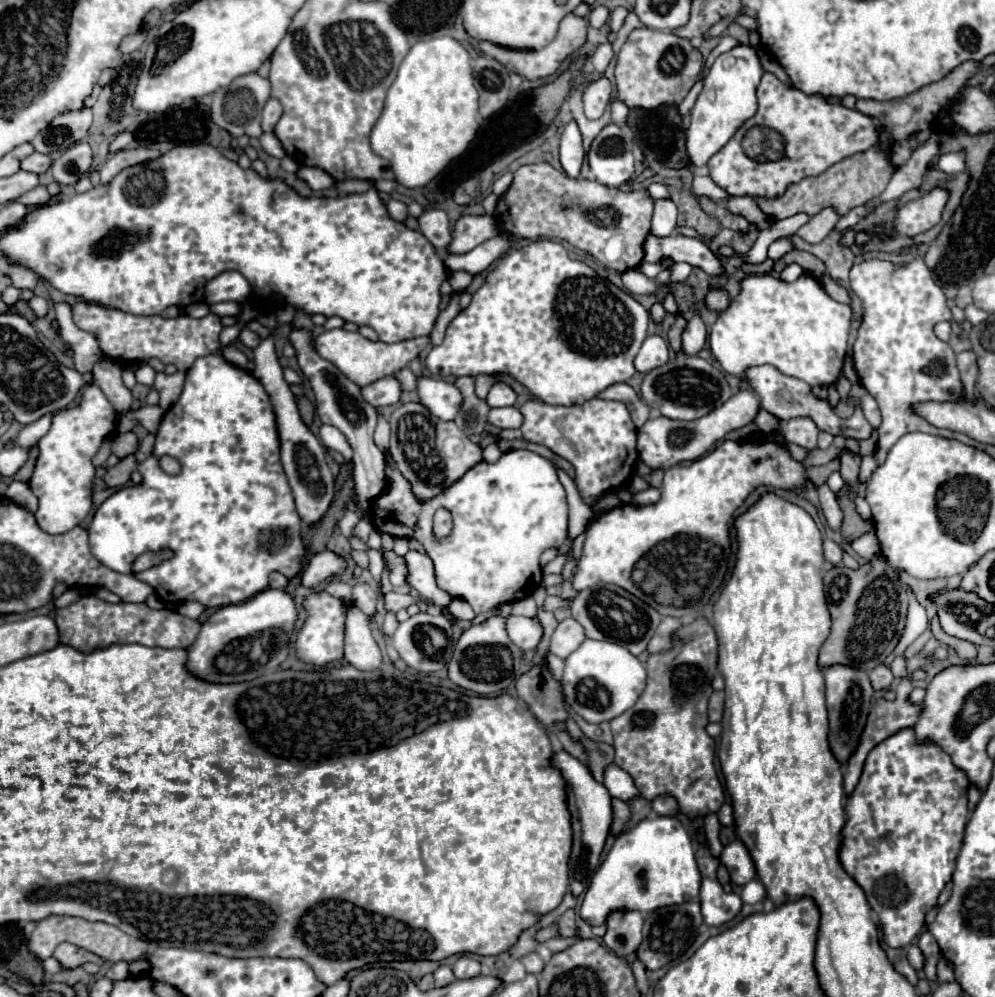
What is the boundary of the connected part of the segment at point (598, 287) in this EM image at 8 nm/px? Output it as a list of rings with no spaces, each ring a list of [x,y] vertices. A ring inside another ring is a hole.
[[[536,240],[526,244],[524,248],[512,250],[510,254],[506,254],[504,258],[498,260],[498,264],[488,272],[484,284],[472,294],[472,302],[468,308],[464,308],[446,328],[446,336],[444,342],[440,346],[434,346],[430,350],[430,354],[426,356],[426,368],[430,374],[434,376],[480,376],[480,374],[508,374],[514,380],[518,380],[522,386],[526,386],[530,390],[530,394],[546,404],[552,406],[574,406],[574,404],[582,404],[590,398],[594,398],[598,392],[606,390],[612,384],[618,382],[626,382],[636,370],[634,370],[634,358],[644,342],[644,338],[648,336],[648,324],[650,324],[650,316],[646,312],[646,308],[642,304],[638,304],[630,294],[626,294],[624,290],[616,288],[612,282],[600,278],[590,266],[586,266],[580,260],[572,260],[566,252],[566,248],[558,242],[552,240]]]

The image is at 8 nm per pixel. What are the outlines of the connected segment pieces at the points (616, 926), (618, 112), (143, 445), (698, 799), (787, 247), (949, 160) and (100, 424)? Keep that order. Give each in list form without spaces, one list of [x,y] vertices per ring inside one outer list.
[[[614,912],[606,922],[604,944],[618,958],[634,954],[642,942],[644,916],[640,912]]]
[[[620,98],[612,100],[612,118],[614,122],[618,122],[620,126],[626,126],[626,116],[628,116],[628,106],[624,106],[624,102],[620,102]]]
[[[148,434],[148,436],[140,442],[140,448],[138,448],[138,452],[136,452],[136,460],[138,460],[138,462],[146,460],[146,458],[152,454],[152,448],[154,448],[154,434]]]
[[[702,616],[682,624],[680,630],[672,634],[672,638],[674,644],[670,650],[666,650],[664,654],[648,656],[646,662],[648,684],[638,702],[610,722],[614,734],[614,750],[616,750],[614,764],[618,764],[622,770],[626,770],[632,776],[640,796],[644,796],[646,800],[654,800],[658,794],[670,794],[678,800],[680,810],[694,818],[694,816],[706,816],[724,804],[724,790],[714,770],[714,740],[706,734],[708,698],[714,692],[712,676],[716,672],[718,640],[714,628]]]
[[[780,238],[780,240],[776,240],[776,242],[768,248],[768,258],[772,258],[772,260],[780,260],[782,256],[793,248],[794,246],[792,245],[790,238]]]
[[[964,150],[956,152],[956,154],[944,154],[940,156],[938,168],[946,174],[960,174],[964,172]]]
[[[88,386],[82,394],[82,402],[76,408],[62,410],[52,416],[52,428],[40,438],[40,456],[30,478],[30,488],[40,500],[36,520],[48,534],[62,534],[78,526],[92,508],[92,458],[100,444],[114,434],[118,414],[98,386]]]

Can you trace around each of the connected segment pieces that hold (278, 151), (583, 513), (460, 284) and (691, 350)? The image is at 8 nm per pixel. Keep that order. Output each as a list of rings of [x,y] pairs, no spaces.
[[[273,132],[263,133],[260,136],[259,140],[263,150],[270,156],[278,159],[282,159],[286,156],[281,142],[278,140]]]
[[[558,470],[558,478],[560,478],[560,482],[562,482],[562,486],[564,486],[566,494],[568,494],[568,506],[570,506],[568,538],[570,538],[570,542],[574,542],[574,540],[588,528],[590,520],[594,518],[594,512],[592,512],[590,506],[586,506],[586,504],[582,502],[580,494],[578,494],[578,488],[574,486],[574,480],[572,480],[566,472]]]
[[[452,272],[448,276],[448,282],[450,282],[454,292],[460,292],[460,290],[464,290],[472,282],[472,276],[468,272]]]
[[[694,312],[682,334],[682,348],[686,354],[698,354],[704,348],[704,344],[706,344],[706,326],[700,312]]]

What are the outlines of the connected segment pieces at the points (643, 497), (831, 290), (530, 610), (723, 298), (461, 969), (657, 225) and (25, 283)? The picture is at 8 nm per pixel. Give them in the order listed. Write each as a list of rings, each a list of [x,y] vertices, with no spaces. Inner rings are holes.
[[[648,488],[648,490],[632,494],[630,502],[636,504],[636,506],[648,506],[648,504],[654,504],[658,500],[660,500],[660,490],[658,488]]]
[[[822,274],[822,276],[820,276],[820,284],[822,284],[822,288],[824,288],[834,300],[838,300],[838,302],[848,302],[848,304],[850,304],[848,292],[846,292],[842,286],[838,286],[828,274]]]
[[[532,596],[516,600],[512,604],[512,612],[518,612],[520,616],[526,616],[526,618],[536,618],[538,616],[538,608],[536,608],[536,602],[534,602]]]
[[[718,288],[718,290],[712,290],[712,292],[706,296],[706,304],[708,304],[712,310],[722,312],[722,310],[726,310],[726,306],[728,306],[728,296],[726,296],[726,292],[722,292],[720,288]]]
[[[462,956],[452,968],[454,968],[454,974],[456,974],[458,980],[466,980],[466,978],[478,976],[482,966],[480,966],[478,960],[474,960],[474,958],[470,958],[470,956]]]
[[[656,200],[652,234],[658,238],[668,238],[676,232],[676,206],[670,200]]]
[[[10,264],[8,266],[8,272],[6,272],[12,280],[12,286],[22,290],[22,288],[34,288],[36,282],[38,282],[38,274],[28,270],[28,268],[22,268],[22,266],[16,266],[16,264]]]

